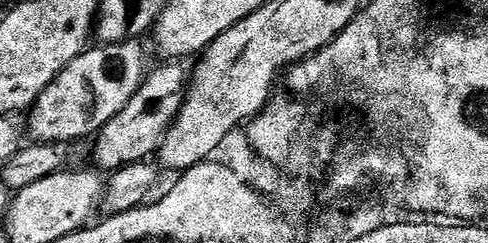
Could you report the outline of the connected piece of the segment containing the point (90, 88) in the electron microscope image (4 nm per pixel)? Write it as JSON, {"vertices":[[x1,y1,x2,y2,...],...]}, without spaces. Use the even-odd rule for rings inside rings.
{"vertices":[[139,40,124,41,120,45,100,43,95,46,97,49,85,49,82,55,78,55,78,59,74,59,74,63,70,63,56,76,54,83,50,83,42,95,38,95,26,117,27,136,41,145,63,145,80,141,83,137,95,138,104,125,110,123,110,119,114,119,114,115,118,115,118,111,122,111,130,99,134,99,142,87,150,65,144,62,144,49,140,44]]}

